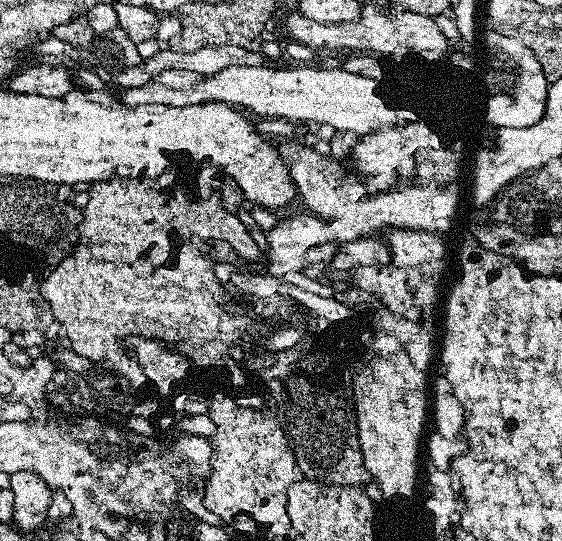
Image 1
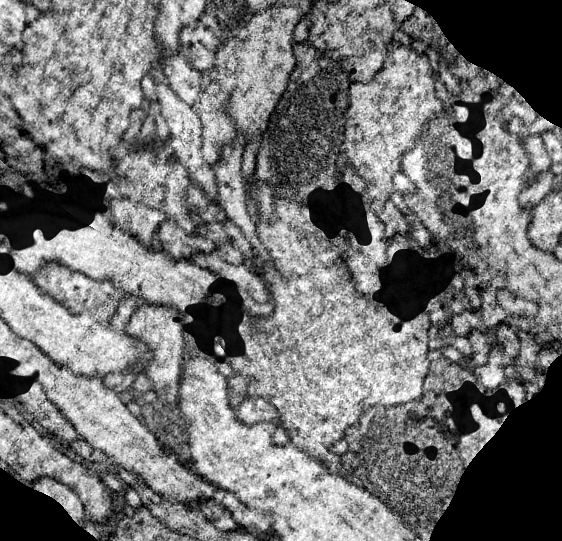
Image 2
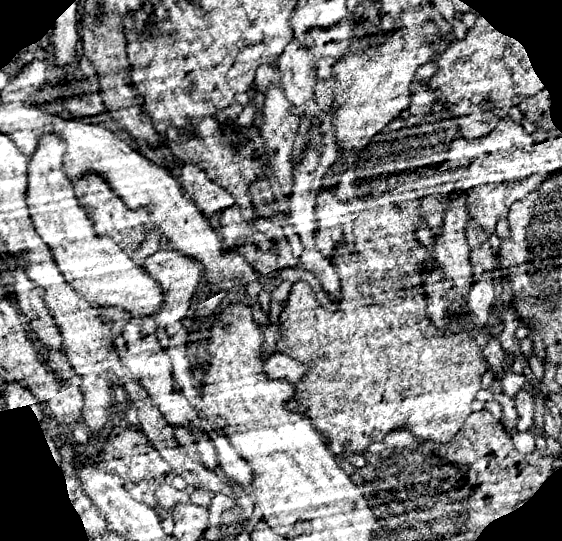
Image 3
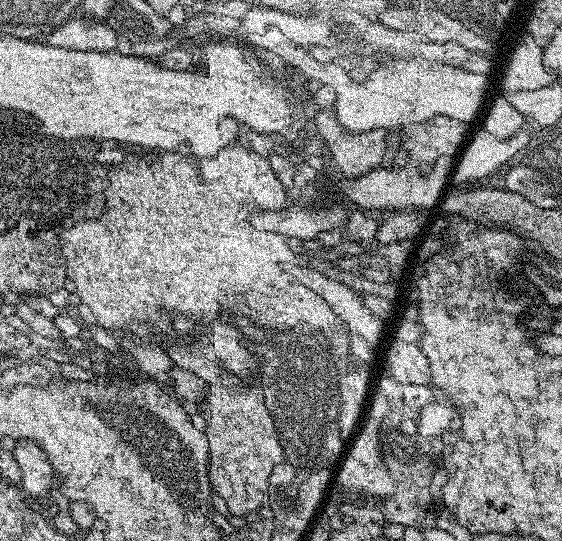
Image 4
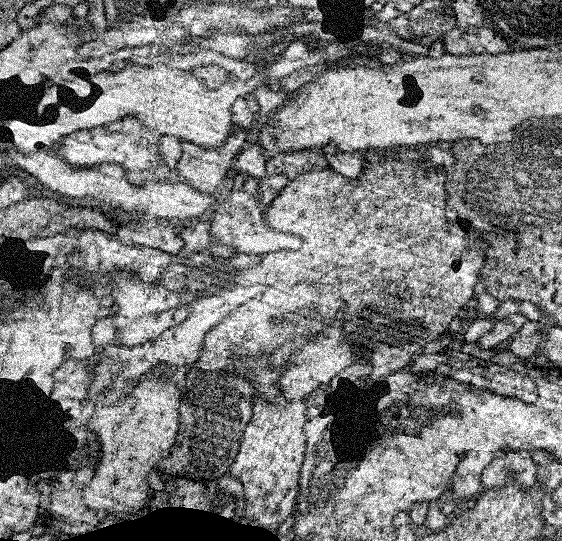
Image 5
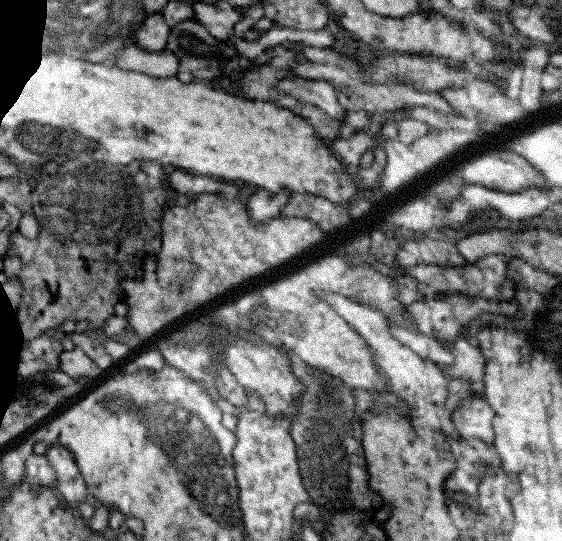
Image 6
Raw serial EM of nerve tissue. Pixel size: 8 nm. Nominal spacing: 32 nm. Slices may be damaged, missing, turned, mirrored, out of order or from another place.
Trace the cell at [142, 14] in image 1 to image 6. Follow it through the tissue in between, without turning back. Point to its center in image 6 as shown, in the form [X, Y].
[219, 18]

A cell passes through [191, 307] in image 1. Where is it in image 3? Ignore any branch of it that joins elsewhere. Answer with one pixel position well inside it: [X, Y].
[377, 362]

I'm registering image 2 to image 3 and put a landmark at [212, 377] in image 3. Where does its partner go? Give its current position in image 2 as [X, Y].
[197, 439]

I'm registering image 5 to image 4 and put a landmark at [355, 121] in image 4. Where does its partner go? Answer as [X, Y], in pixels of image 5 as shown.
[208, 133]

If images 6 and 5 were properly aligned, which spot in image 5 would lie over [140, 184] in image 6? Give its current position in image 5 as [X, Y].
[469, 162]

